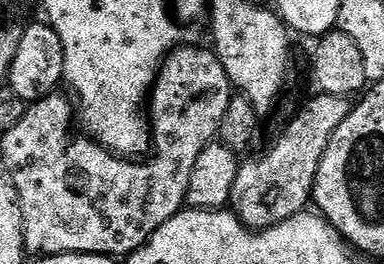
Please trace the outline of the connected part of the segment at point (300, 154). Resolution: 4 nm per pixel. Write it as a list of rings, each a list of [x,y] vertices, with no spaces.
[[[318,93],[312,96],[296,113],[295,120],[284,129],[283,136],[260,159],[251,159],[248,163],[246,160],[239,164],[229,207],[249,228],[263,231],[281,221],[289,221],[289,217],[304,214],[312,202],[321,157],[325,157],[325,149],[329,149],[333,133],[341,129],[341,121],[349,117],[353,106],[350,98]]]

